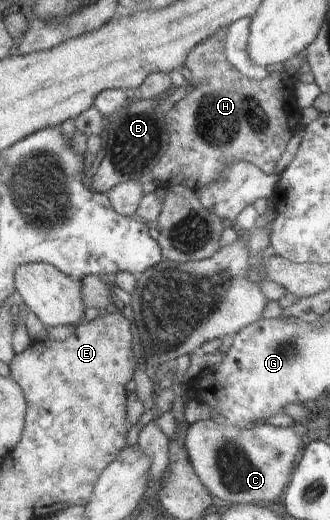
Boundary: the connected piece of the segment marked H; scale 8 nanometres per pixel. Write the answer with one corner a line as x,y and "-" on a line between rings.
224,27
190,50
183,69
188,78
188,86
170,95
173,101
170,110
166,112
168,149
160,158
156,172
152,173
156,178
160,178
161,182
166,182
166,186
182,184
197,193
208,184
222,182
224,170
236,162
246,162
258,170
264,170
266,174
272,174
274,164
278,163
278,158
280,159
286,149
288,138
294,135
300,116
293,102
294,81
281,69
269,73
263,80
250,79
241,74
227,62
226,36
227,28

